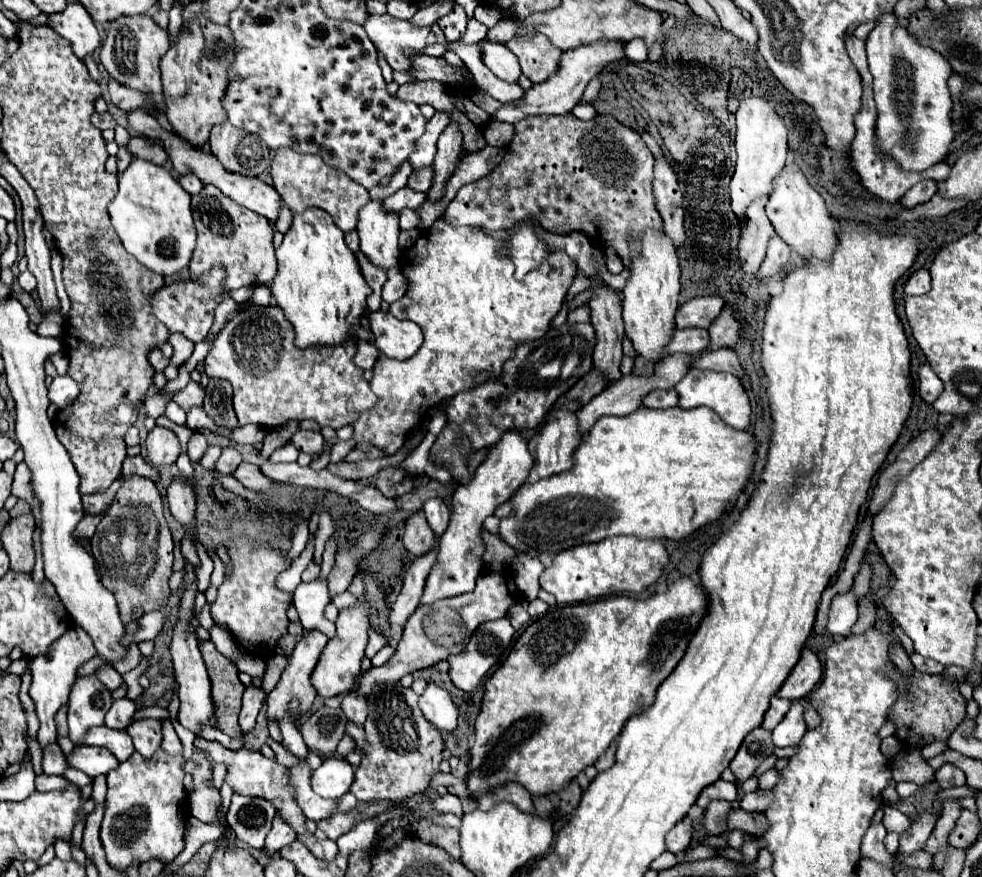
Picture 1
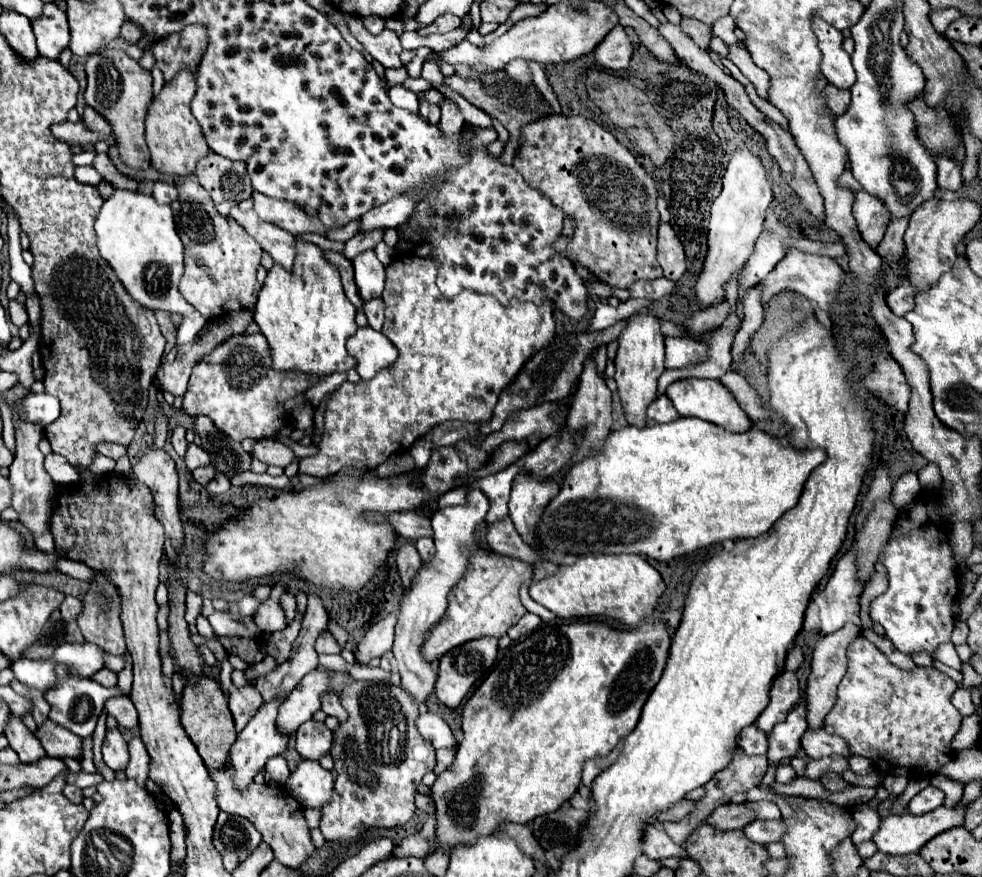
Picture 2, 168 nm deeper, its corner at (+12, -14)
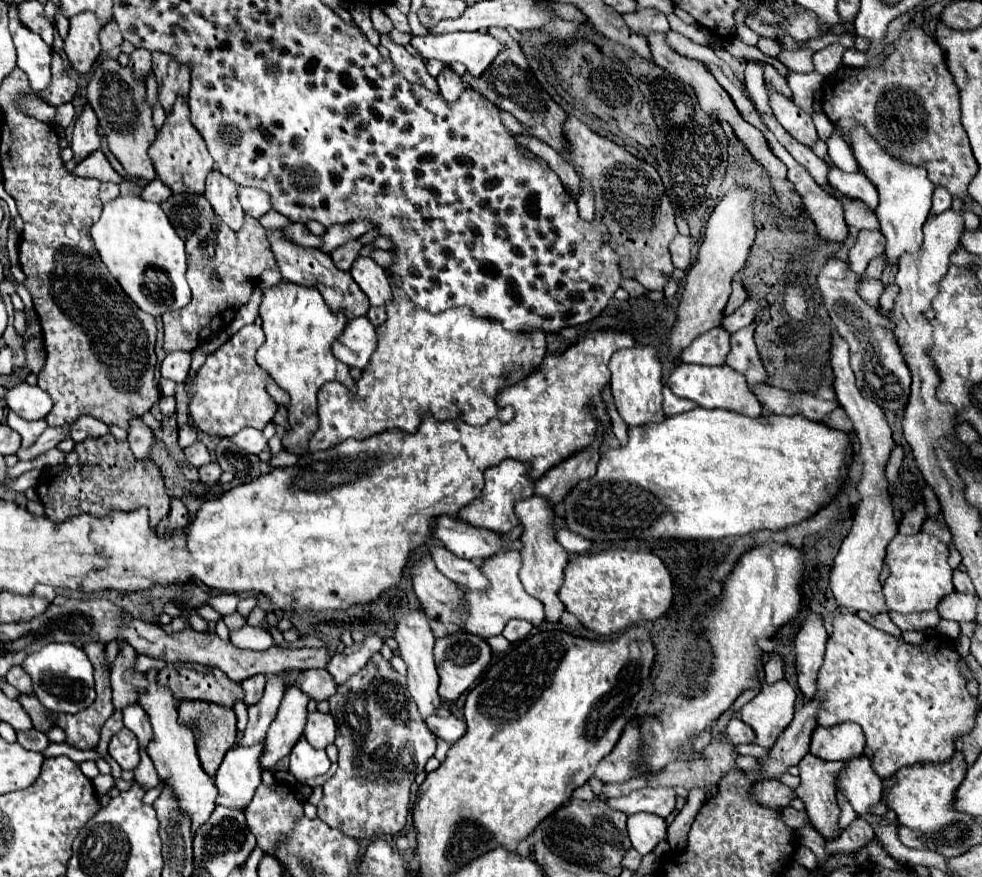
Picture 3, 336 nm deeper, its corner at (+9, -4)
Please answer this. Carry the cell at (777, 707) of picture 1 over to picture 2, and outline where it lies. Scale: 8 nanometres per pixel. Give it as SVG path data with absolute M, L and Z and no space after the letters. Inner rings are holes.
M756 724L744 728L736 740L738 748L742 748L748 756L764 756L768 750L768 742L766 742L766 734L762 730L758 730Z

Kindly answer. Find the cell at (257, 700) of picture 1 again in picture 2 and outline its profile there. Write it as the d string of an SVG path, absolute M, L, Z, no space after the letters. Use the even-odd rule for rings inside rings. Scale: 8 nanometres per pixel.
M232 686L230 688L230 698L228 698L228 706L230 706L230 712L234 716L234 722L236 722L236 730L240 732L248 722L250 718L258 712L258 708L262 706L262 696L260 692L254 688L254 686L242 686L242 688L236 688Z

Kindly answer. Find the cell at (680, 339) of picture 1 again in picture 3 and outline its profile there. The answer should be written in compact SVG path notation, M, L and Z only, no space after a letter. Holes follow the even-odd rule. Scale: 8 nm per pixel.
M713 328L697 336L691 346L681 350L679 360L689 364L721 366L725 364L725 354L729 352L729 332L723 328Z

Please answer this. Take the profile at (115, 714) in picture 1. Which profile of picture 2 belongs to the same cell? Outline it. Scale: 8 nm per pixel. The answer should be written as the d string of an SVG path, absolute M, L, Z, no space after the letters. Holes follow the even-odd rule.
M118 728L106 732L104 744L102 744L102 756L104 756L106 766L112 768L114 772L126 770L128 760L130 760L130 754L128 754L128 744L122 738L122 734L120 734Z

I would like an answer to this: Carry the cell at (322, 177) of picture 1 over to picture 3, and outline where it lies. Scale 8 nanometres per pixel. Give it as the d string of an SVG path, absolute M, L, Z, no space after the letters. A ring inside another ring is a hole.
M249 186L239 188L239 202L241 202L245 214L251 214L253 218L261 218L273 208L271 196L265 190L249 188Z

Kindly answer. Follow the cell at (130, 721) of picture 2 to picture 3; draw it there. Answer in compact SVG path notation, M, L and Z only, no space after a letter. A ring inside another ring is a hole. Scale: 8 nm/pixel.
M129 704L121 710L123 714L123 724L137 736L139 746L147 746L151 740L151 724L147 722L147 714L141 710L139 704Z

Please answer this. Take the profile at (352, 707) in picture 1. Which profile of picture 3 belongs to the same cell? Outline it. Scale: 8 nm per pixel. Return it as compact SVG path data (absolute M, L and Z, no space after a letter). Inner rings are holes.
M315 668L315 670L305 670L303 672L303 680L299 682L299 686L303 686L303 690L317 702L321 700L329 700L331 696L335 696L337 692L337 684L331 678L331 674L327 670Z

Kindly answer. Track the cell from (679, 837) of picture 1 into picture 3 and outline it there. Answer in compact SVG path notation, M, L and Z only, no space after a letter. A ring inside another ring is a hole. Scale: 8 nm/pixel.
M639 812L627 818L627 830L633 848L641 854L649 854L661 840L665 840L667 824L657 814Z

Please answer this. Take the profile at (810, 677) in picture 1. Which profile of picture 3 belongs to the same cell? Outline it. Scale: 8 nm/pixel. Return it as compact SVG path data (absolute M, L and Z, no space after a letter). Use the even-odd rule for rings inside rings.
M779 680L775 684L761 684L761 692L751 700L747 702L743 708L741 708L741 720L751 724L751 728L755 730L757 734L757 740L755 744L759 746L767 746L771 748L775 744L775 740L779 738L779 734L791 724L793 720L793 712L795 712L795 690L793 686L787 682L787 680Z

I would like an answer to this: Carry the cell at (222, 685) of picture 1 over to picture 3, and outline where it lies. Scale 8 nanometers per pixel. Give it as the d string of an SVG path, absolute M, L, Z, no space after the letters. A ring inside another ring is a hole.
M185 700L185 702L179 702L179 716L183 718L183 724L187 724L197 738L195 740L197 754L199 754L203 770L207 770L207 774L215 774L219 768L219 762L223 760L223 754L237 742L235 712L231 708L225 708L225 706L219 706L213 702L205 702L205 700Z

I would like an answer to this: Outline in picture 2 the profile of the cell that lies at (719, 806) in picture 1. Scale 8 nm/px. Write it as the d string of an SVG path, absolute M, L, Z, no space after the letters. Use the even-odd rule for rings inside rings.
M750 802L744 804L724 804L718 806L710 816L708 822L720 830L736 830L736 828L744 828L746 824L754 822L756 816L750 810Z

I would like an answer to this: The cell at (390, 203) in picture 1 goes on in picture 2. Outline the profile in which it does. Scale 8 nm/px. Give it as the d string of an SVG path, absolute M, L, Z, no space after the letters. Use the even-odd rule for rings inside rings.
M370 230L370 232L360 232L356 236L352 236L346 244L344 244L344 256L348 260L354 260L356 254L374 248L378 242L382 240L382 230Z

